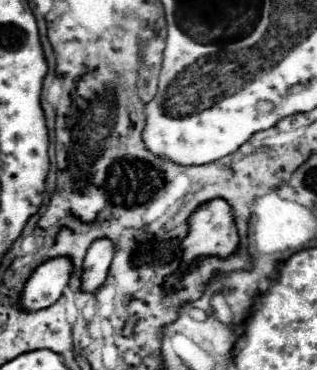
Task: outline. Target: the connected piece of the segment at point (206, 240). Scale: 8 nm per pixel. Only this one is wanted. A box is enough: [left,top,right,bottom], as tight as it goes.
[182,199,238,263]

